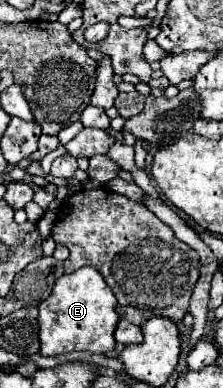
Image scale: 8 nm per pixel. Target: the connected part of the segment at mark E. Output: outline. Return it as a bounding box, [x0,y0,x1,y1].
[40,266,118,356]

